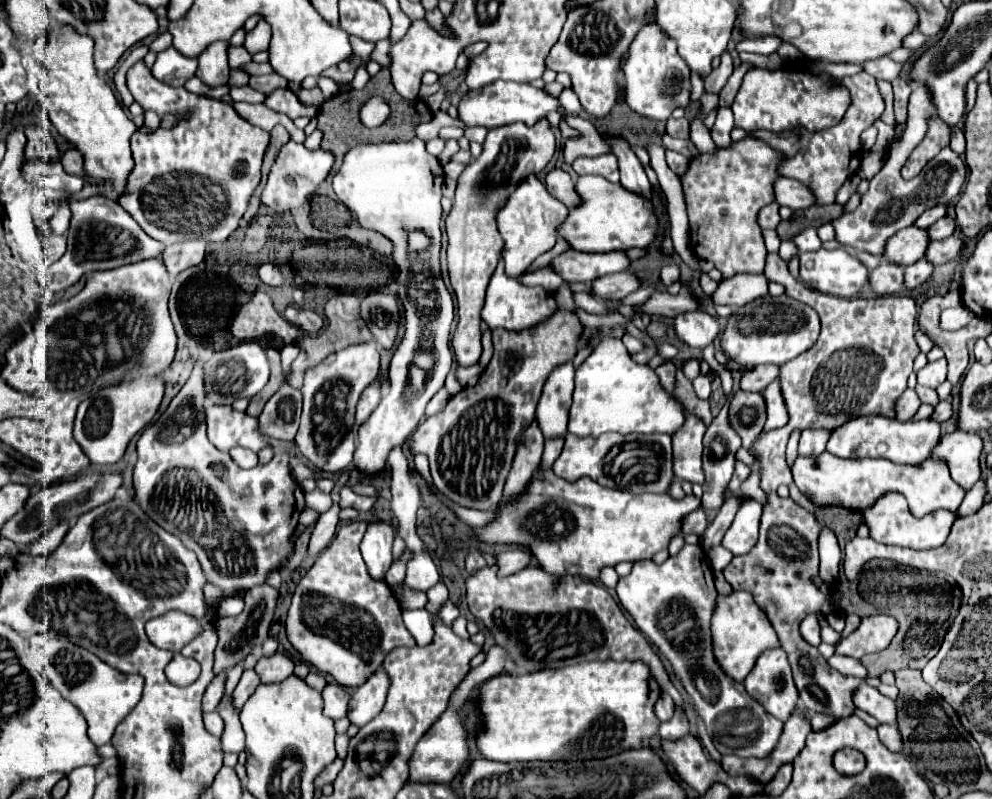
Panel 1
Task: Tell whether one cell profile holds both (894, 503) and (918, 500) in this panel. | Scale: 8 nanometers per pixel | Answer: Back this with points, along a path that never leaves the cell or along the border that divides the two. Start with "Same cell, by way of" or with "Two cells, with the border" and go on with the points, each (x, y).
Two cells, with the border (867, 508), (888, 492), (899, 492), (902, 493), (902, 496), (906, 497), (910, 514), (913, 514), (913, 517), (921, 518), (930, 512), (945, 509)

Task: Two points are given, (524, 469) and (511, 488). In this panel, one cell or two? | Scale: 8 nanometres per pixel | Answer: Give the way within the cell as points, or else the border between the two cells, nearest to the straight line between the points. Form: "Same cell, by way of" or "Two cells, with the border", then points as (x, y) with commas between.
Same cell, by way of (520, 479)

